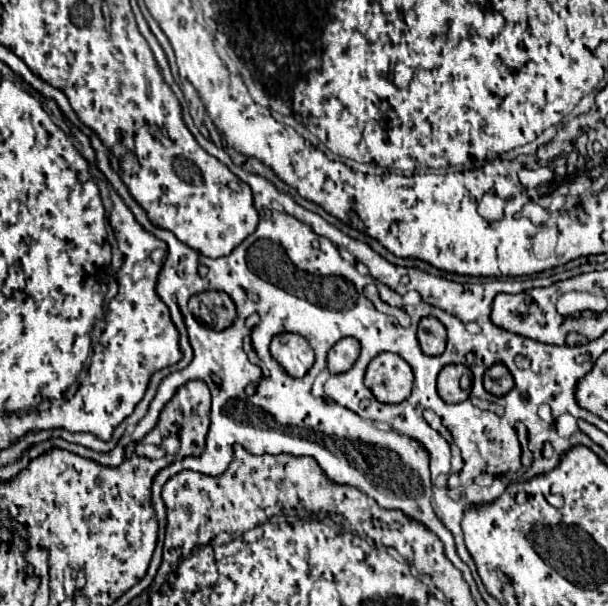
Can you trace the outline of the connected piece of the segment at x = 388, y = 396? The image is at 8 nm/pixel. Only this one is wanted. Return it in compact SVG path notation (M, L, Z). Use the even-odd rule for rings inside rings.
M380 353L366 369L364 383L380 403L400 403L412 391L412 367L396 353Z

